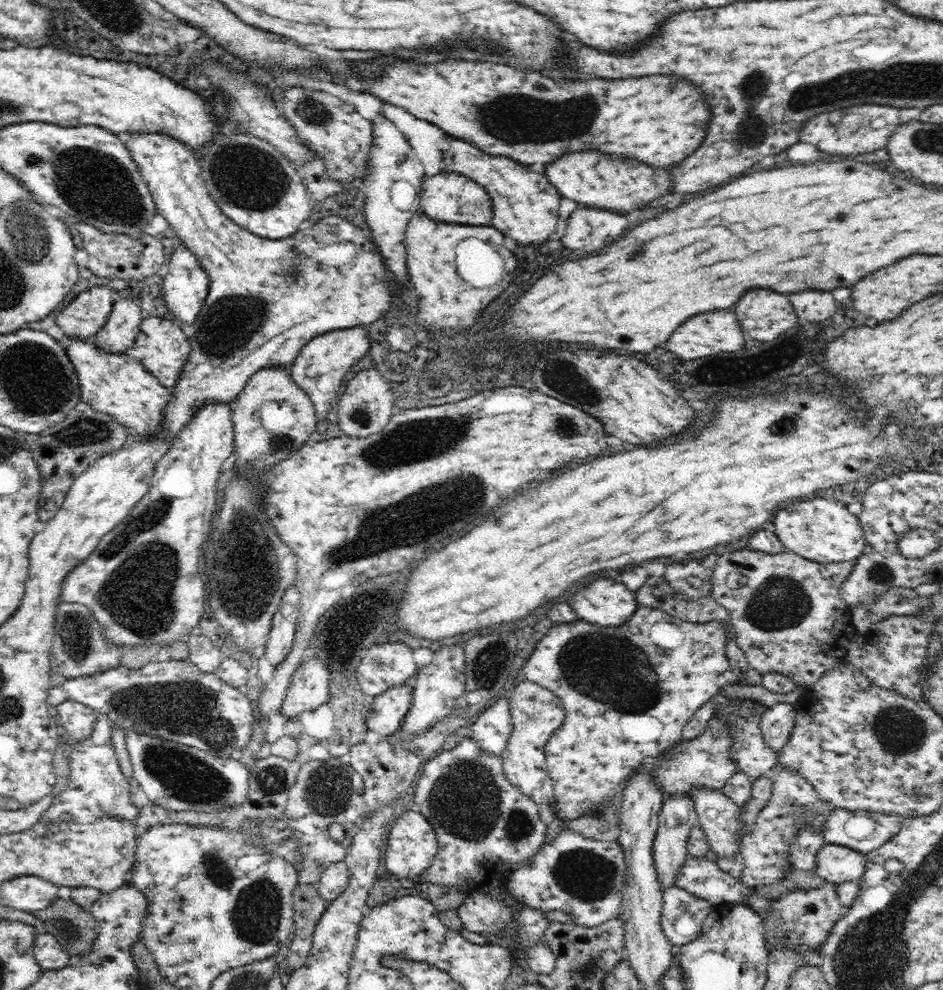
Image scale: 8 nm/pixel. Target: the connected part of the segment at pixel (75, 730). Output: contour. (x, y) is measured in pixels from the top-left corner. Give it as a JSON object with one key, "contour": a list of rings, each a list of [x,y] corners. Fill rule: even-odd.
{"contour":[[[74,700],[57,705],[57,719],[64,737],[73,741],[86,740],[96,723],[96,712]]]}

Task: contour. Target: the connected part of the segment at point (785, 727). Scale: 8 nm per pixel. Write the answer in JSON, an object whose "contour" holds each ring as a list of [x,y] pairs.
{"contour":[[[778,703],[767,707],[761,716],[761,735],[763,741],[776,752],[788,742],[795,726],[796,712],[792,704]]]}

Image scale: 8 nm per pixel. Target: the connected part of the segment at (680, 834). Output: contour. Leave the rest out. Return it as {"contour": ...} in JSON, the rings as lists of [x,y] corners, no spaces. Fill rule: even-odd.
{"contour":[[[674,796],[674,798],[668,798],[664,801],[662,805],[652,848],[654,851],[654,865],[656,865],[656,871],[658,871],[658,881],[664,889],[674,886],[673,882],[676,874],[687,861],[689,855],[687,842],[691,830],[695,827],[696,818],[695,804],[691,796]]]}

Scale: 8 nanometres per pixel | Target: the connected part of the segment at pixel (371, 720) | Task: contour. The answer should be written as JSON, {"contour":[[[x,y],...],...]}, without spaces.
{"contour":[[[413,683],[402,684],[375,697],[369,706],[370,713],[366,722],[368,731],[378,732],[385,737],[396,734],[410,710],[413,688]]]}

